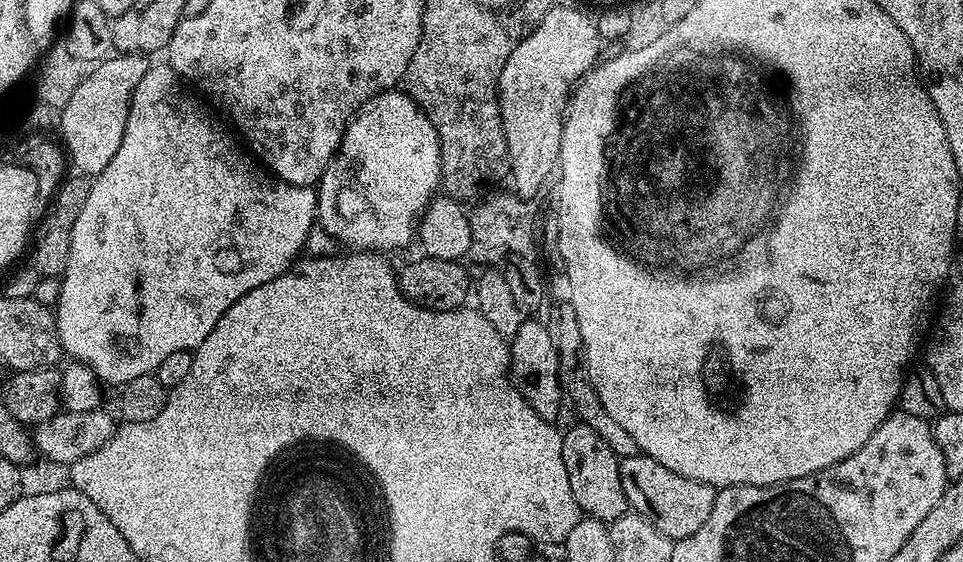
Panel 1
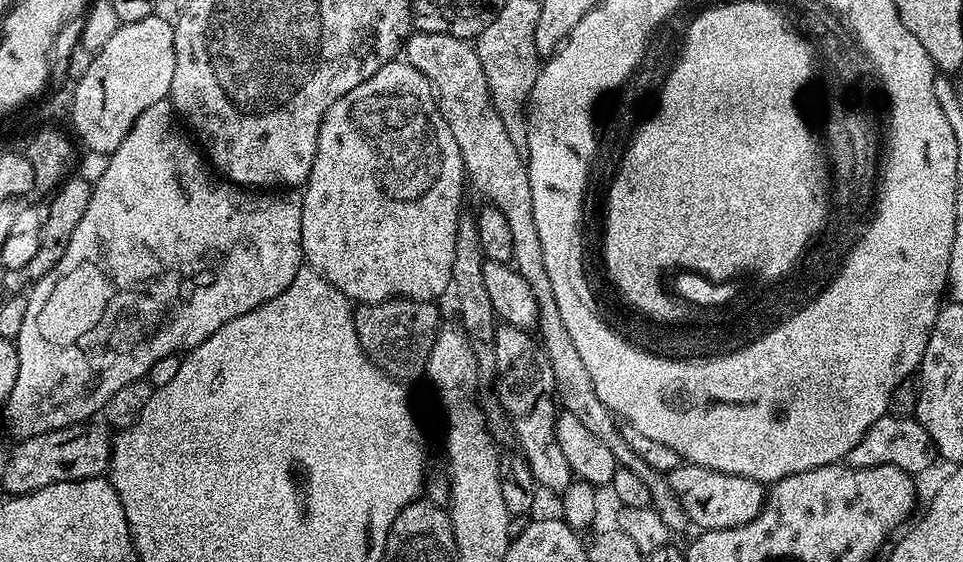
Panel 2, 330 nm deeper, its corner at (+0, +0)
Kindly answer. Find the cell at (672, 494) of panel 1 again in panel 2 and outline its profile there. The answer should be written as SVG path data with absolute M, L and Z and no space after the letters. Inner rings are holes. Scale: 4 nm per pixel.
M687 462L667 473L667 478L670 490L674 490L678 502L682 502L682 510L686 510L689 521L700 530L737 528L758 518L764 508L766 488L754 478L742 478Z

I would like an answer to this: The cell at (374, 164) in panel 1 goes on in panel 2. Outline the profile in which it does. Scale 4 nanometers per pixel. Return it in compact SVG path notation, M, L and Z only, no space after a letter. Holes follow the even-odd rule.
M397 58L389 64L383 64L373 76L366 78L362 86L354 86L350 94L338 98L320 123L318 130L318 146L312 169L308 175L308 183L303 189L304 205L302 206L302 250L307 267L327 278L335 288L357 305L380 304L383 300L407 298L409 300L439 301L439 296L449 291L454 266L454 242L458 234L458 222L462 215L460 203L464 200L466 189L466 173L462 154L458 150L458 142L454 142L454 134L450 134L450 126L442 118L432 93L430 82L414 66Z

